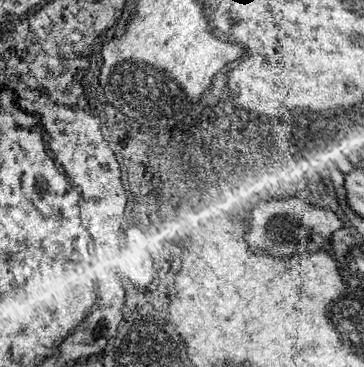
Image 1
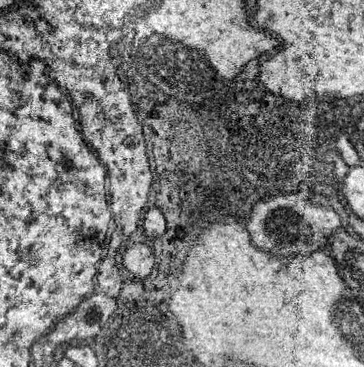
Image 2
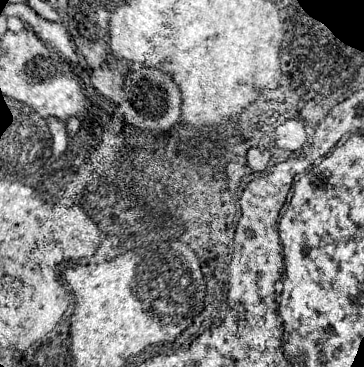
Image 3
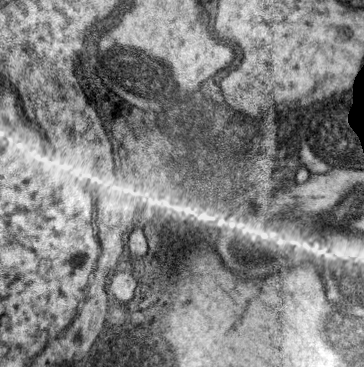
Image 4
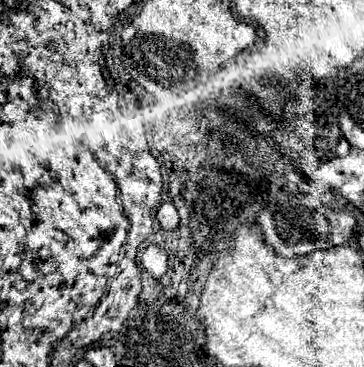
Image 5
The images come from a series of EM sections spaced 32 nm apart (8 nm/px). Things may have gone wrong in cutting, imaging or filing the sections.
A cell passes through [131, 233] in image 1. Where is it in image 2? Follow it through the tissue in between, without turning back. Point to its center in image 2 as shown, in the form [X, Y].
[155, 227]

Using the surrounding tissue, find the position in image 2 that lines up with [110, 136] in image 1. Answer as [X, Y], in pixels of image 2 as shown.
[139, 109]

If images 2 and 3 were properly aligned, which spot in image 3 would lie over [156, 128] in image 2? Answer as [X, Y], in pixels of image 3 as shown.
[223, 228]

